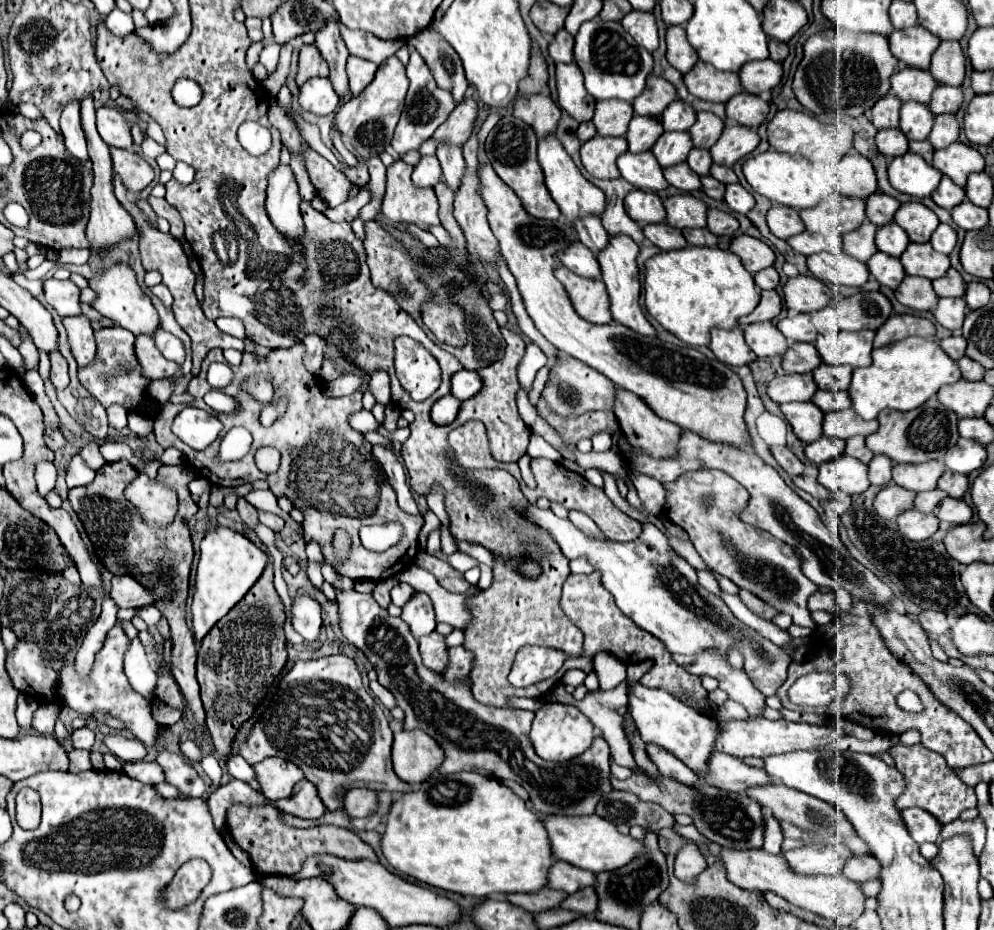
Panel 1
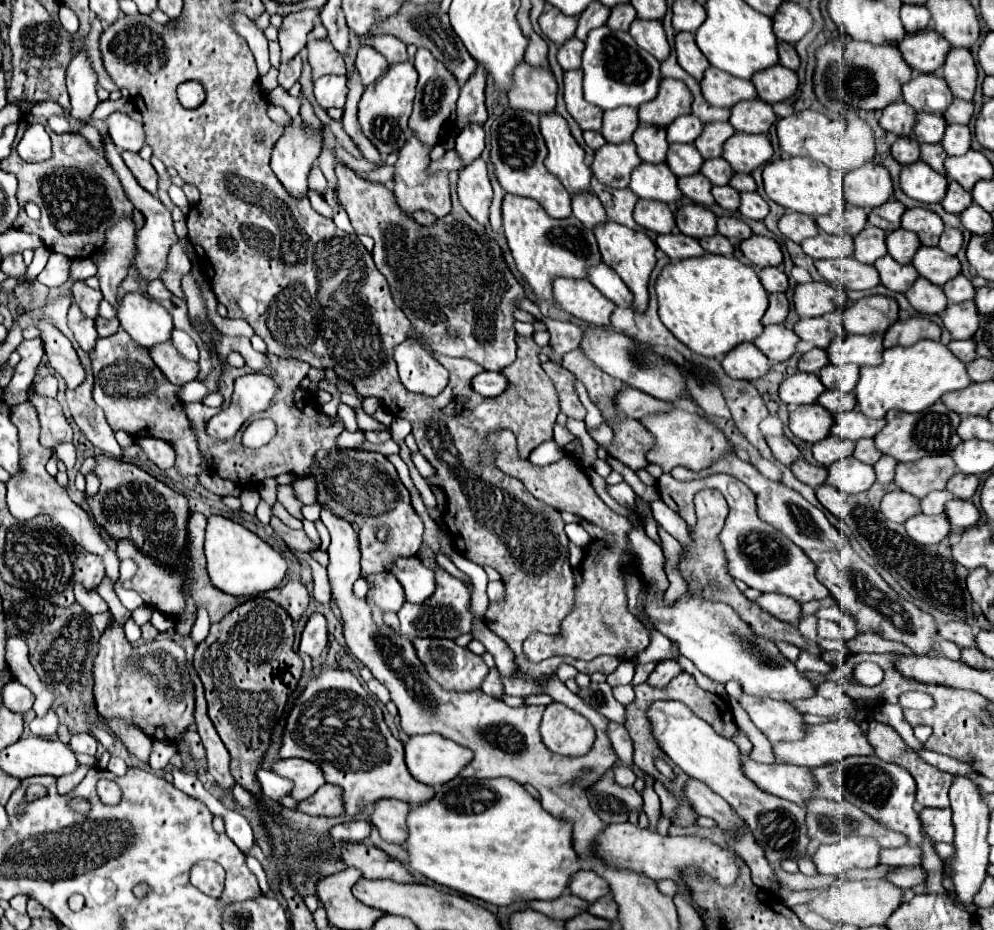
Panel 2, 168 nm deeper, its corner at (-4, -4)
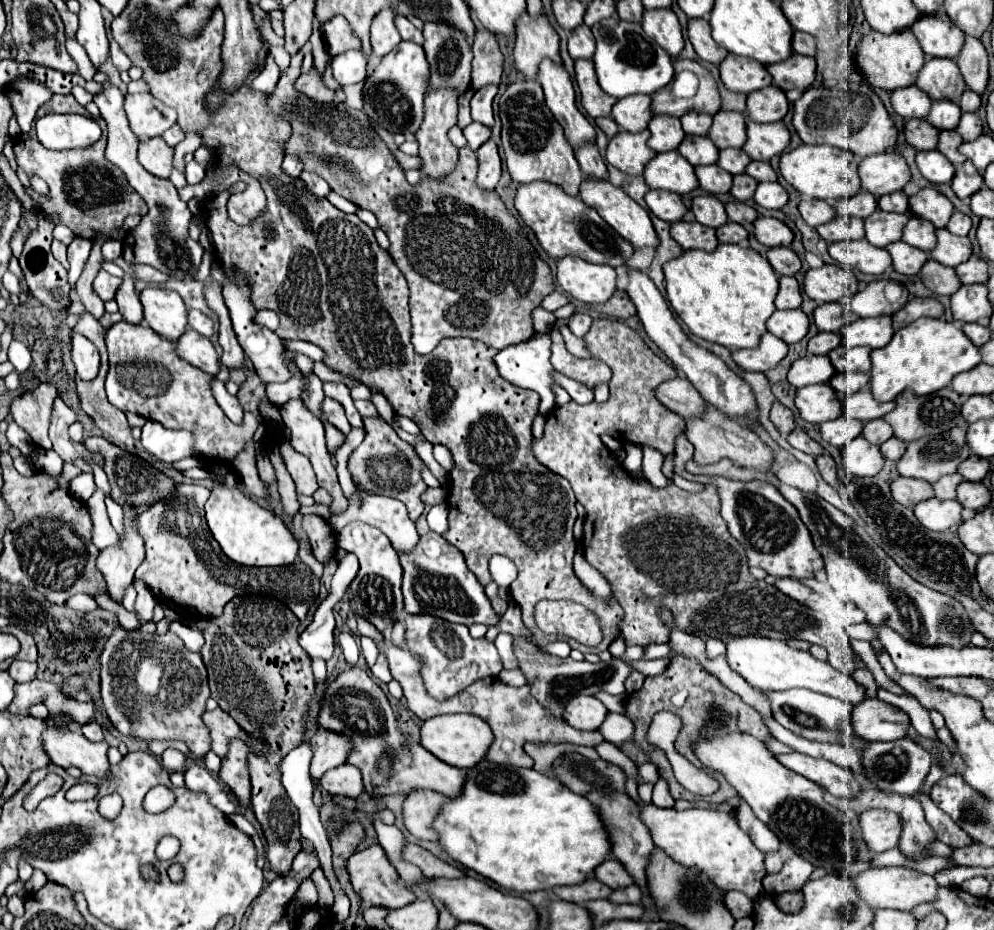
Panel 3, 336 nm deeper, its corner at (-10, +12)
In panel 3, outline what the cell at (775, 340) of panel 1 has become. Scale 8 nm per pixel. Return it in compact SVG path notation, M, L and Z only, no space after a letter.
M798 308L798 310L776 310L766 326L768 332L774 336L782 338L786 344L796 344L808 334L808 316Z

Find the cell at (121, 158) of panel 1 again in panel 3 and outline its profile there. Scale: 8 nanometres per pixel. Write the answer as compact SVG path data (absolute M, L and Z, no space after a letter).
M150 138L140 142L138 162L150 174L158 178L168 178L172 170L172 160L174 160L174 148L168 146L162 138Z

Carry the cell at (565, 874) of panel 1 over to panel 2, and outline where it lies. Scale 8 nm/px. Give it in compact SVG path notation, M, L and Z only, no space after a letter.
M578 870L576 874L572 874L572 878L568 882L568 890L572 894L580 896L582 900L594 902L594 900L606 896L610 892L610 886L594 870Z

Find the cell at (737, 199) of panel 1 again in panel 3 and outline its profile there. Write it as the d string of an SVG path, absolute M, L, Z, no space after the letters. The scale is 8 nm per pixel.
M760 182L754 200L768 210L780 210L788 204L788 192L778 182Z

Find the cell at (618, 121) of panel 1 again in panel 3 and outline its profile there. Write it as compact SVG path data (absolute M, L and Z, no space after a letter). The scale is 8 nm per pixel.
M626 96L626 100L618 100L612 110L612 118L616 120L616 124L628 132L646 130L652 116L650 96Z

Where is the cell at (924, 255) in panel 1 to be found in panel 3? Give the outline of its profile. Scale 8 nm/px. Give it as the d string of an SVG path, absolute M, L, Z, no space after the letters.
M946 228L936 230L936 236L938 236L938 244L932 250L932 258L938 260L940 264L956 268L958 264L966 262L972 256L972 244L968 238L954 236Z

